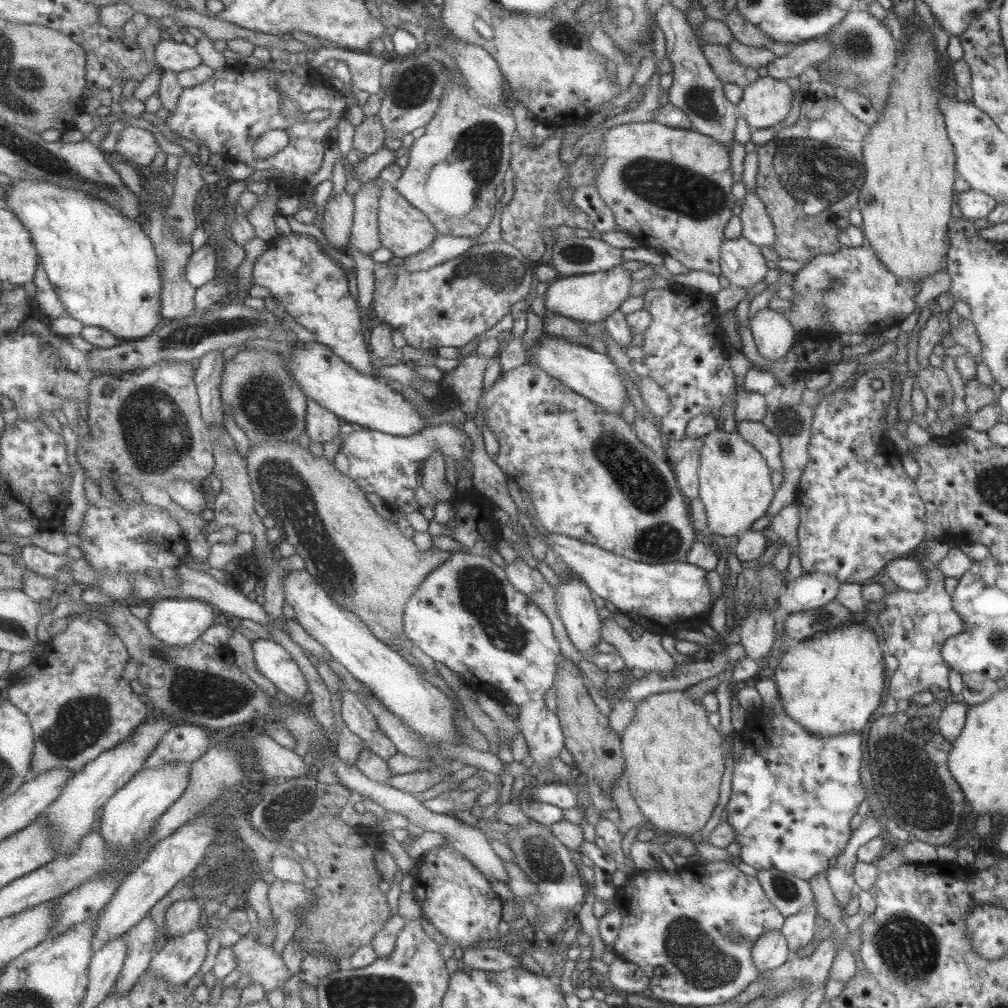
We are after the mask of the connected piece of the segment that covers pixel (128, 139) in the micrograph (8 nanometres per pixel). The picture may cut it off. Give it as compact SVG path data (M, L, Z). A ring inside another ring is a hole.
M126 126L118 140L122 160L133 166L147 166L155 162L161 150L155 134L145 128Z

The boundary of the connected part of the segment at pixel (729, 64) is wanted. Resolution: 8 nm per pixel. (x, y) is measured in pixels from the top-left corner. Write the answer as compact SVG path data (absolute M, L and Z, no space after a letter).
M703 43L700 47L711 70L722 83L731 82L743 89L759 77L755 70L745 68L734 60L726 45Z

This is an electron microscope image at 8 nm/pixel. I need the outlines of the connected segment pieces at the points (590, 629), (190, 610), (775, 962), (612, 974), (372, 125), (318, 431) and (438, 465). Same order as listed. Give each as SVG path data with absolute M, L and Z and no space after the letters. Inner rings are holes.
M579 575L561 580L556 589L559 612L571 641L589 661L596 655L595 645L601 640L602 619L593 603L594 595Z
M166 598L156 599L153 603L151 616L148 618L149 628L153 636L161 642L165 642L167 646L191 646L198 639L202 639L206 630L209 630L215 623L216 615L220 612L214 605L201 602L201 599L186 598Z
M780 930L760 934L751 947L751 958L759 974L779 968L791 955Z
M616 957L609 965L604 983L619 991L641 994L649 987L649 978L636 964Z
M379 114L367 115L362 123L355 127L353 147L362 151L365 156L379 152L385 147L386 128L383 126Z
M308 398L307 431L309 440L320 442L324 445L327 442L336 440L341 436L341 422L339 416L331 412L325 406L315 400Z
M436 450L434 456L428 459L423 466L422 486L438 501L451 502L455 488L449 485L450 482L447 482L447 462L445 462L442 451Z

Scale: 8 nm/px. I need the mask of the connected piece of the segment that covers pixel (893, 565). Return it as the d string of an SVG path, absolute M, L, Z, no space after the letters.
M911 556L892 558L884 566L887 575L901 590L925 590L928 580L926 570Z

